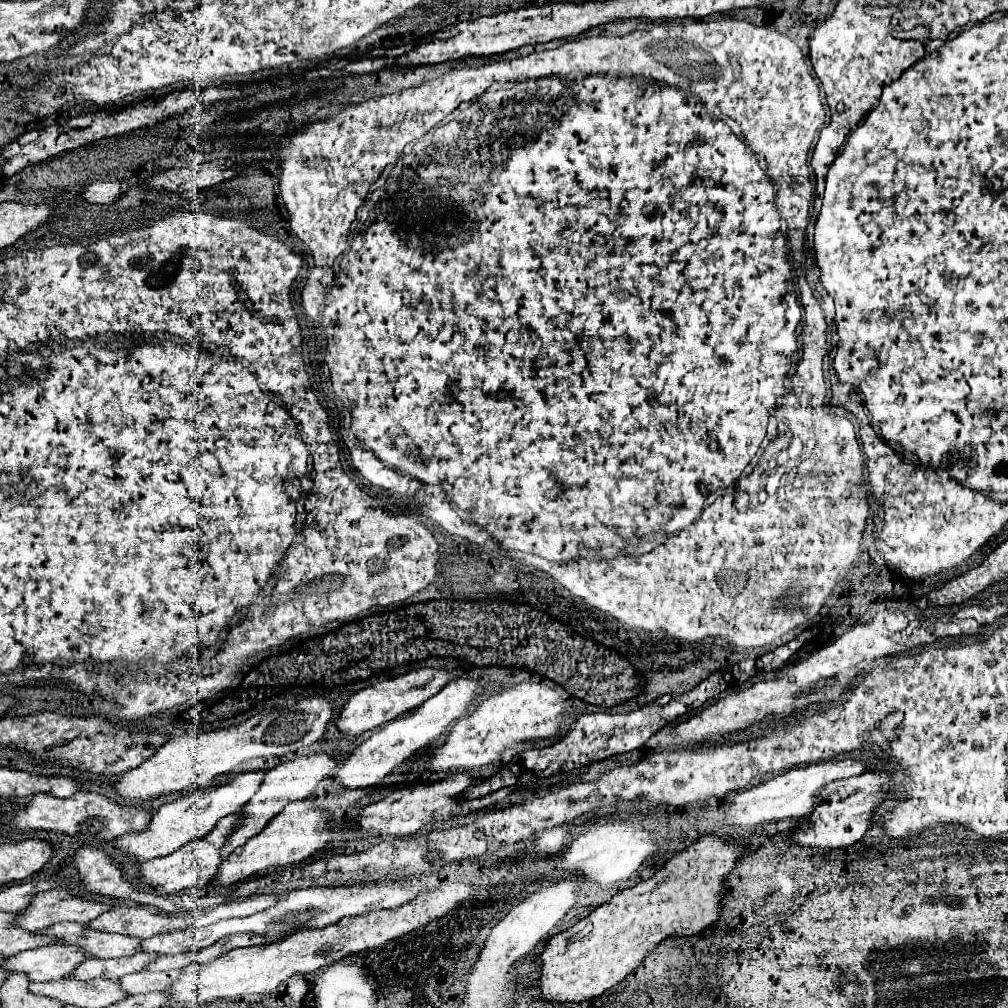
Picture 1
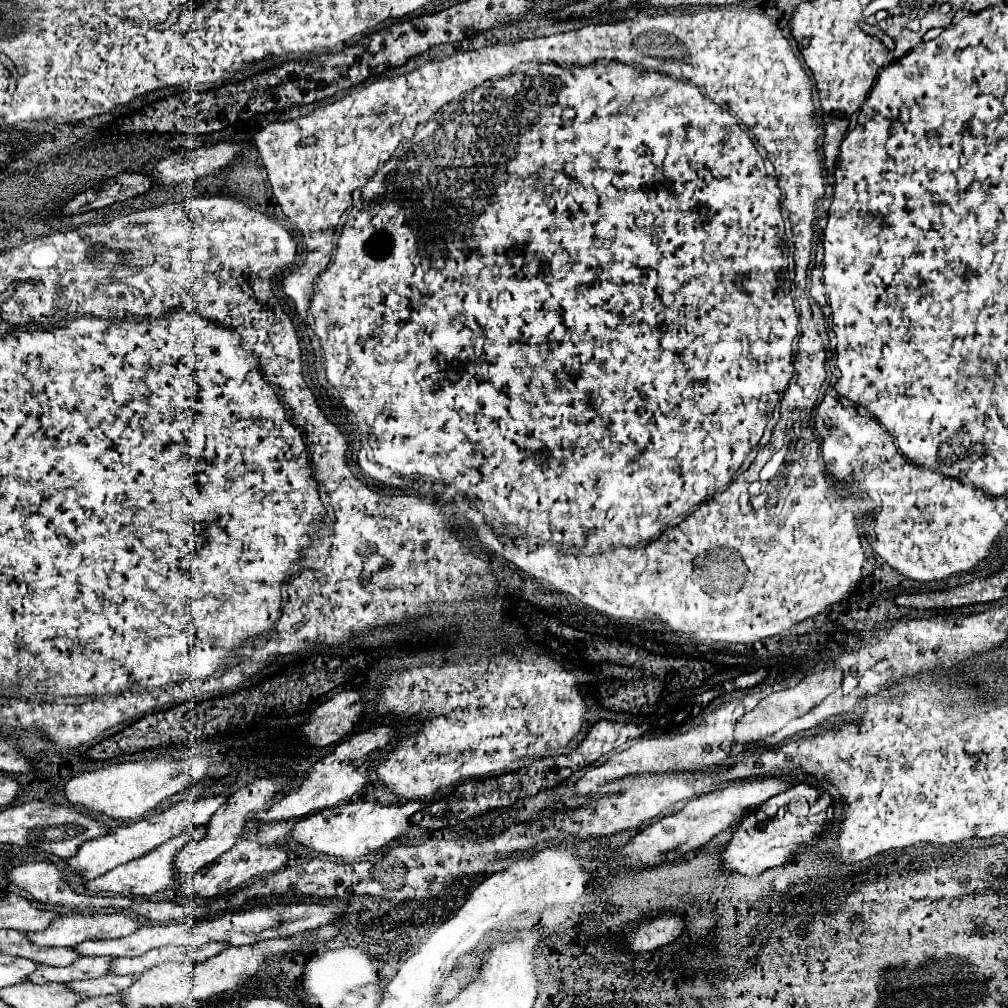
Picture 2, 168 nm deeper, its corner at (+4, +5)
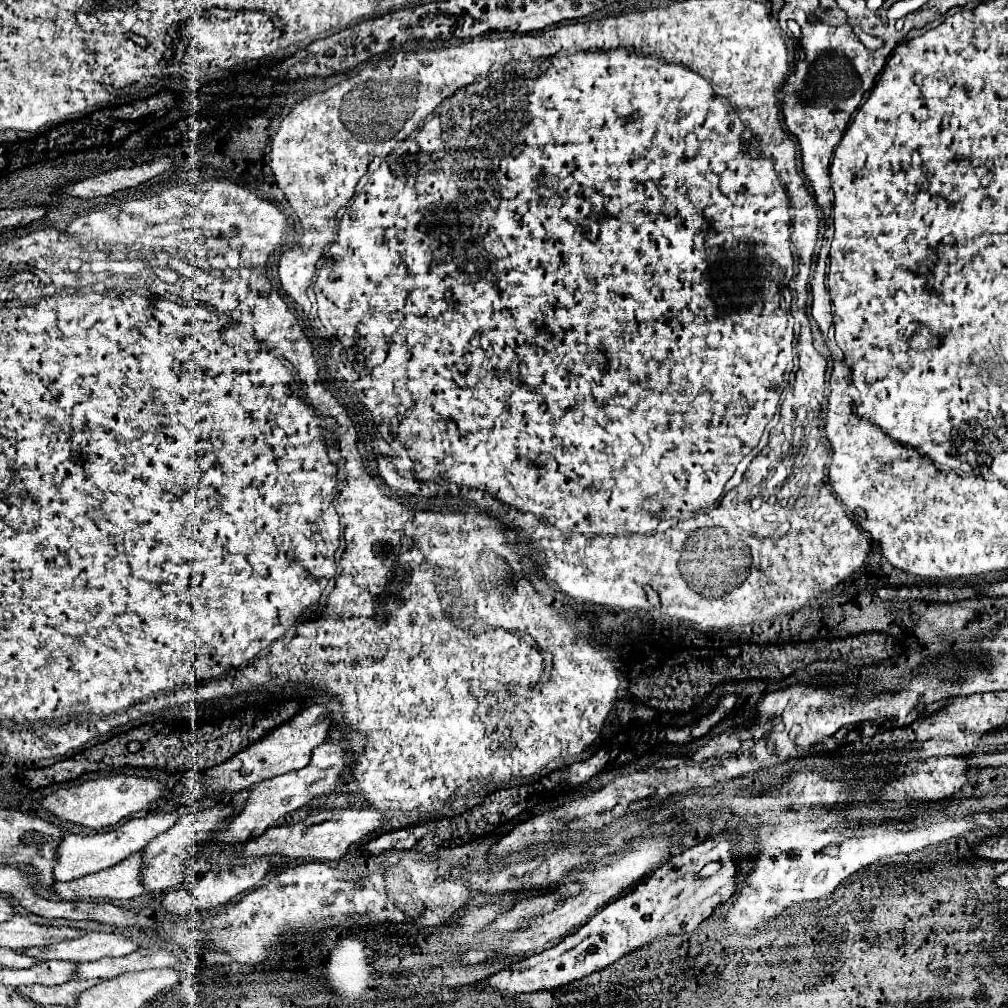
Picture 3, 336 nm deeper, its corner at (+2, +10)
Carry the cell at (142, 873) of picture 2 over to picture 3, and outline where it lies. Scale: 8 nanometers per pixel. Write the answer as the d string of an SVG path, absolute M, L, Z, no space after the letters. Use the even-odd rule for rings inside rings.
M137 851L137 855L131 855L129 859L117 863L115 867L109 867L105 871L93 873L93 875L85 875L77 881L67 881L67 883L55 883L55 893L61 899L109 899L109 901L127 901L133 897L139 897L145 893L143 883L139 881L141 877L141 859L143 859L143 851Z

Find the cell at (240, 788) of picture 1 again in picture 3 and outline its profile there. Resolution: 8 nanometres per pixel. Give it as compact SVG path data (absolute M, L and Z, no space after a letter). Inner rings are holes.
M155 813L155 815L141 817L141 819L139 817L129 819L115 829L99 831L93 835L69 833L59 845L59 855L57 855L57 865L55 865L55 881L73 881L73 879L85 877L89 873L97 873L97 871L117 865L119 861L127 859L131 853L141 851L151 839L155 839L157 835L161 835L163 831L173 827L173 823L177 823L177 819L179 819L177 813L163 813L163 815Z

